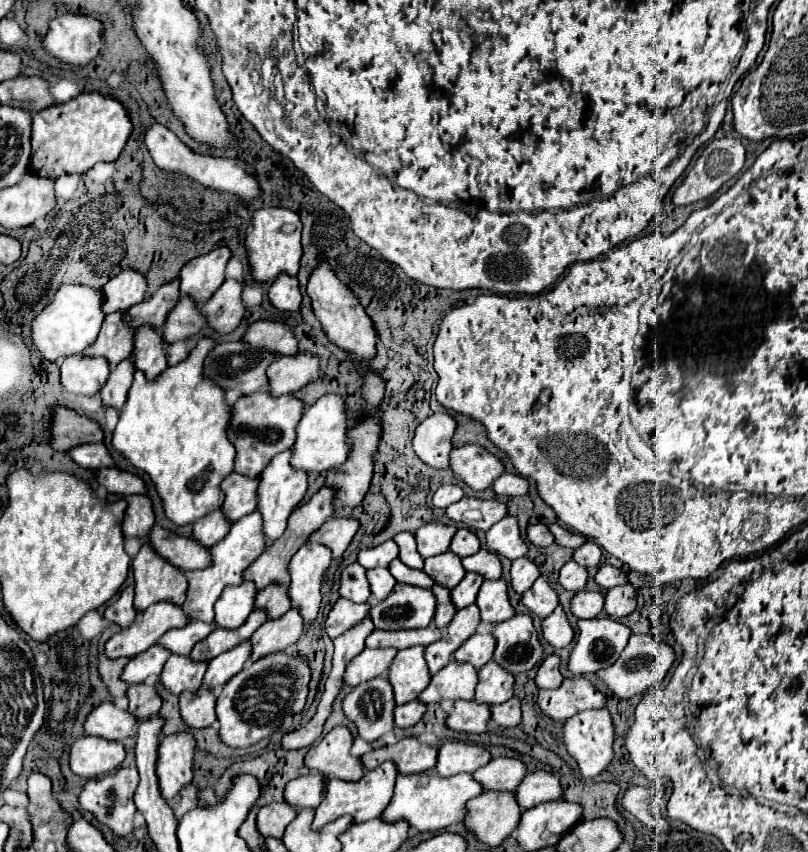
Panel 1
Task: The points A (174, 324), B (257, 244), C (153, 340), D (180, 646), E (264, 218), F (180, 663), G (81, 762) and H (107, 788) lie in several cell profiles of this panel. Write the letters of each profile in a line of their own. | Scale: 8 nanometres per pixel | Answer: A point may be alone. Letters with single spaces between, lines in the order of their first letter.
A
B E
C
D
F
G
H

